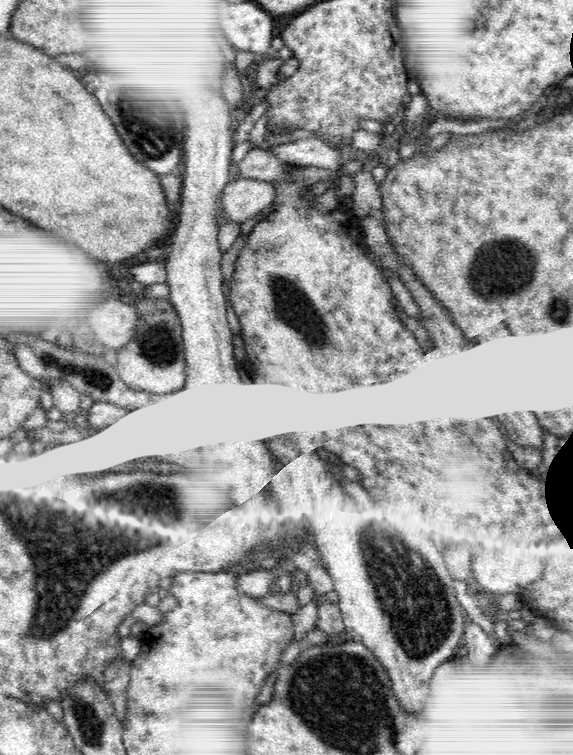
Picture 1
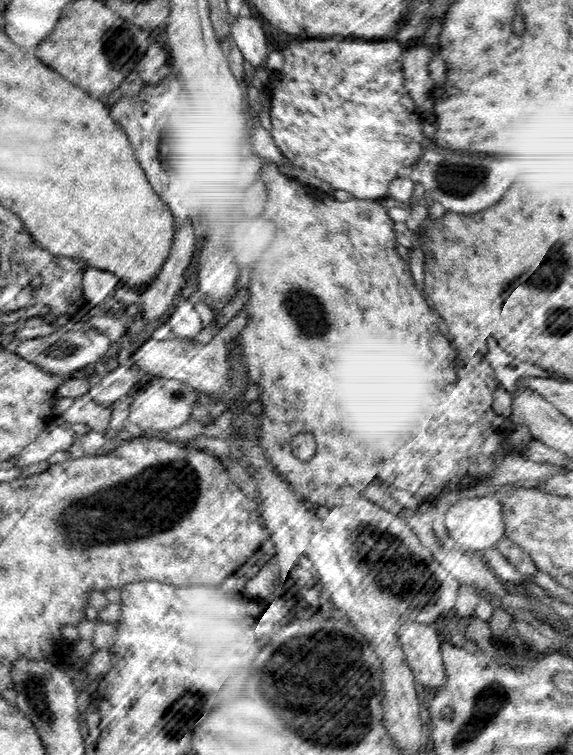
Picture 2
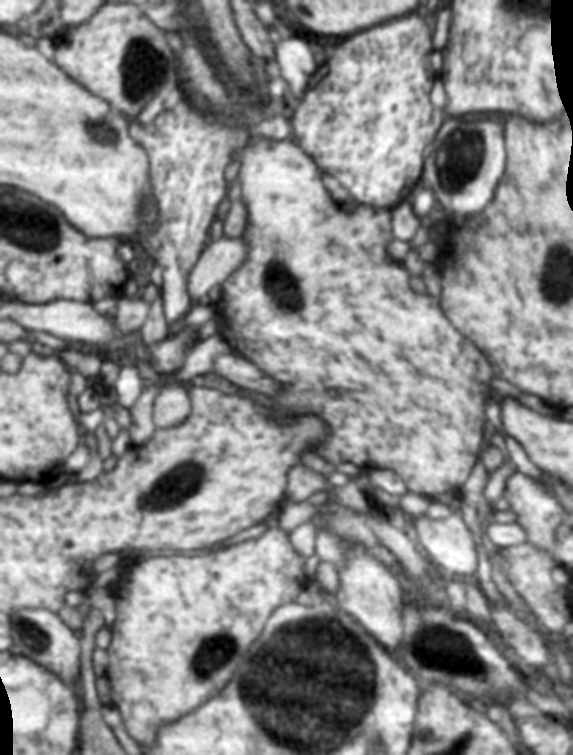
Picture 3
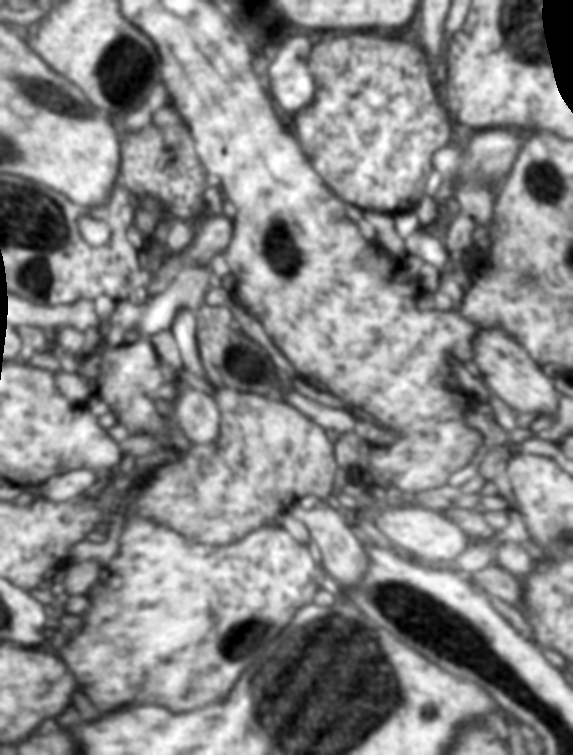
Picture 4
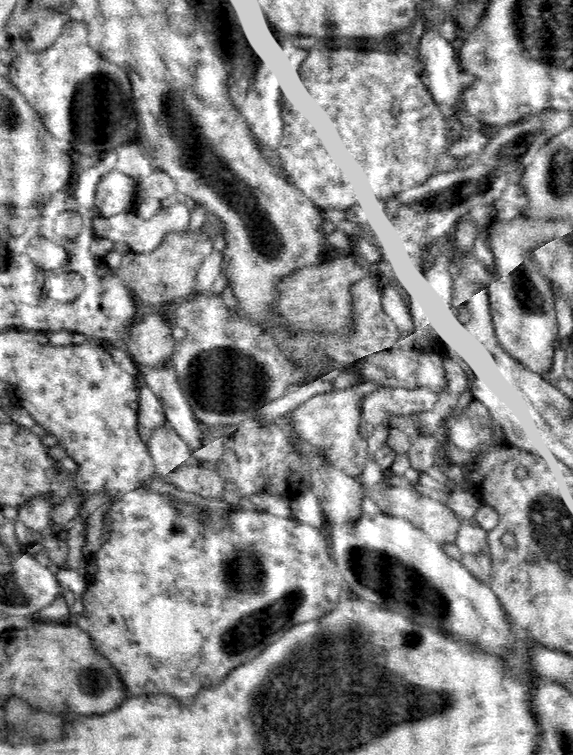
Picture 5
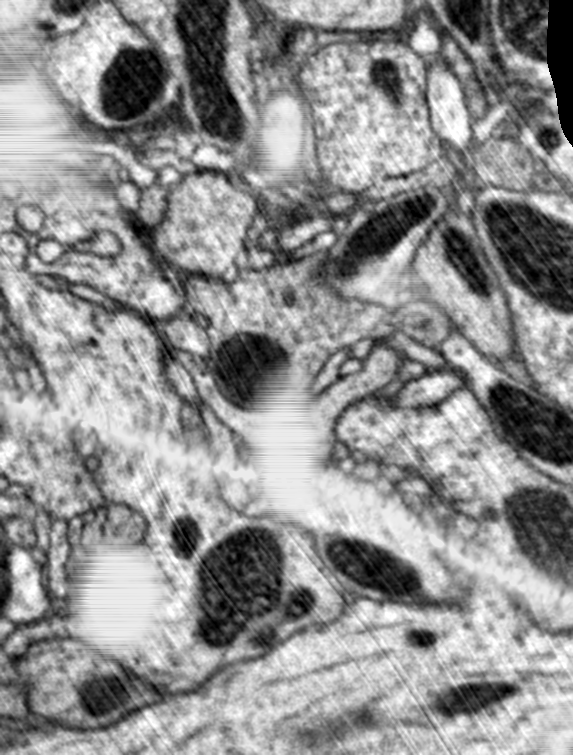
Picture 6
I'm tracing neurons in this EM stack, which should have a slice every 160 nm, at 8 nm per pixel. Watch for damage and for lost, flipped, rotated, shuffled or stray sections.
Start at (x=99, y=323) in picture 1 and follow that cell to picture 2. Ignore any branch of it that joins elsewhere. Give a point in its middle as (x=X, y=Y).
(x=204, y=366)

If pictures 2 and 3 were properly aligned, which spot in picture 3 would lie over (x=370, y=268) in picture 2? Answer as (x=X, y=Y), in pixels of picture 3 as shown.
(x=365, y=273)

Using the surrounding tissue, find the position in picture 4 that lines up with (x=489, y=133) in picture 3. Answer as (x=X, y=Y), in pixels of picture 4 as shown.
(x=500, y=152)

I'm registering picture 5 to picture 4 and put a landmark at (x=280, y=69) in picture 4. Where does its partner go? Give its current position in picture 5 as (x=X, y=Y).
(x=247, y=84)

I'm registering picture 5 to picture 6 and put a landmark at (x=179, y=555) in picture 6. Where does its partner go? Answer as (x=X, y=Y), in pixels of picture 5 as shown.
(x=176, y=540)

